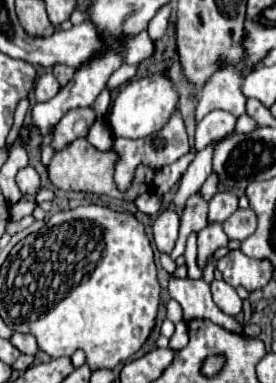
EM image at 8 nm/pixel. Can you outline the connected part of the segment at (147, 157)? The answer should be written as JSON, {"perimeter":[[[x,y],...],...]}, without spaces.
{"perimeter":[[[175,111],[171,115],[169,123],[161,131],[157,131],[157,133],[145,137],[145,139],[123,139],[123,137],[115,137],[113,139],[113,151],[119,155],[119,161],[117,161],[113,177],[115,177],[117,189],[121,189],[121,191],[129,189],[129,185],[131,185],[129,181],[133,179],[133,173],[135,173],[137,165],[147,165],[147,167],[159,171],[161,167],[165,167],[165,165],[177,161],[179,157],[187,155],[189,153],[189,143],[187,143],[185,125],[183,125],[183,119],[181,119],[179,111]]]}

